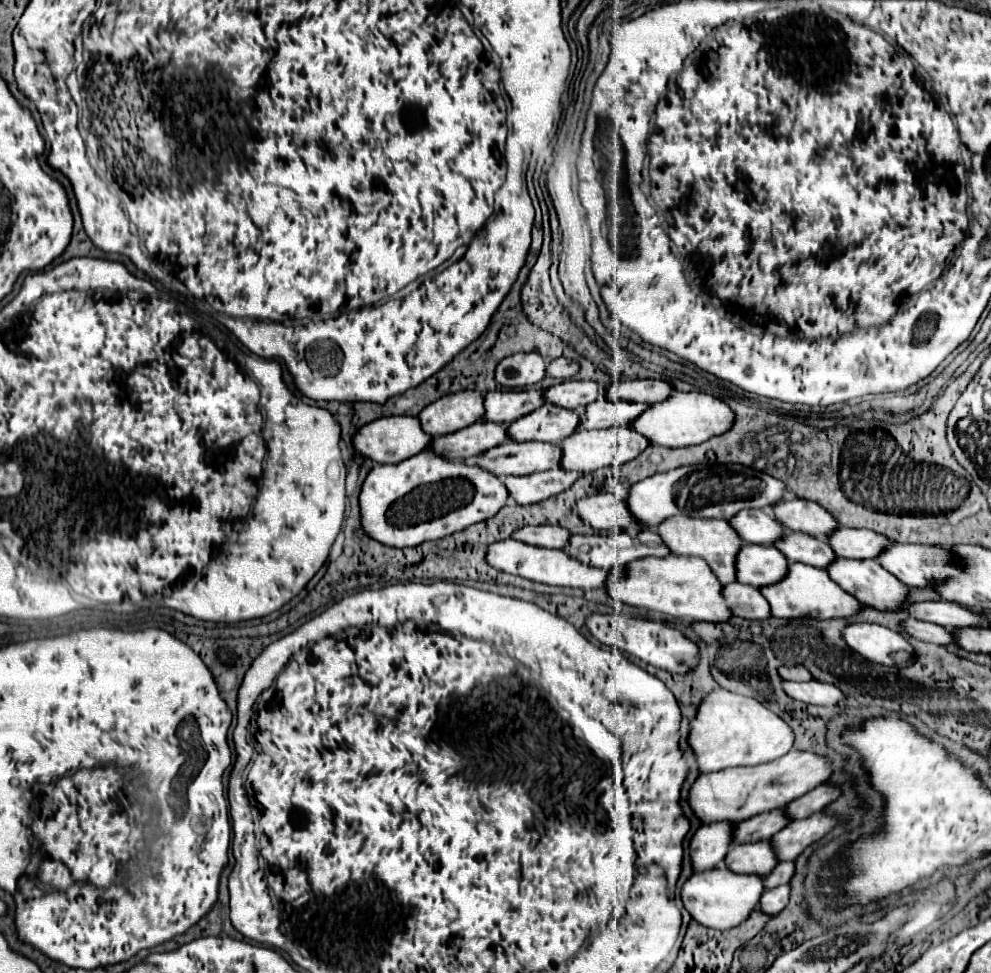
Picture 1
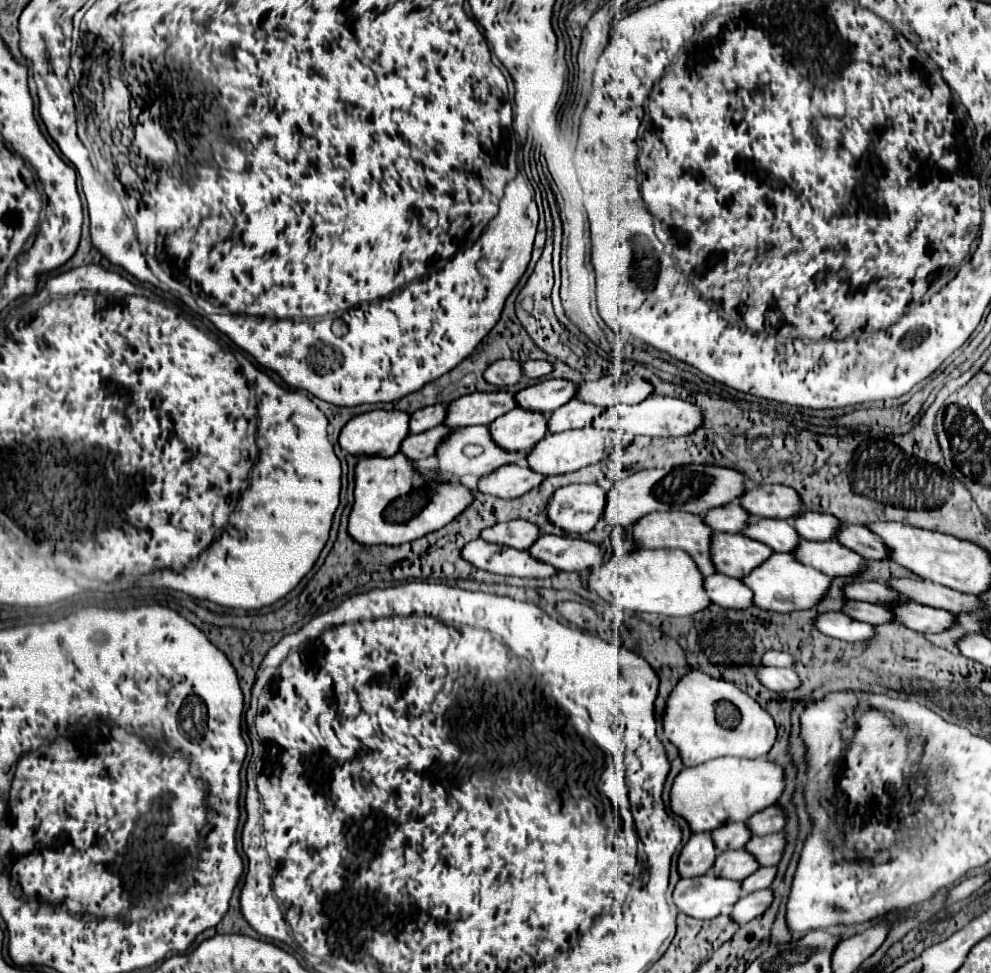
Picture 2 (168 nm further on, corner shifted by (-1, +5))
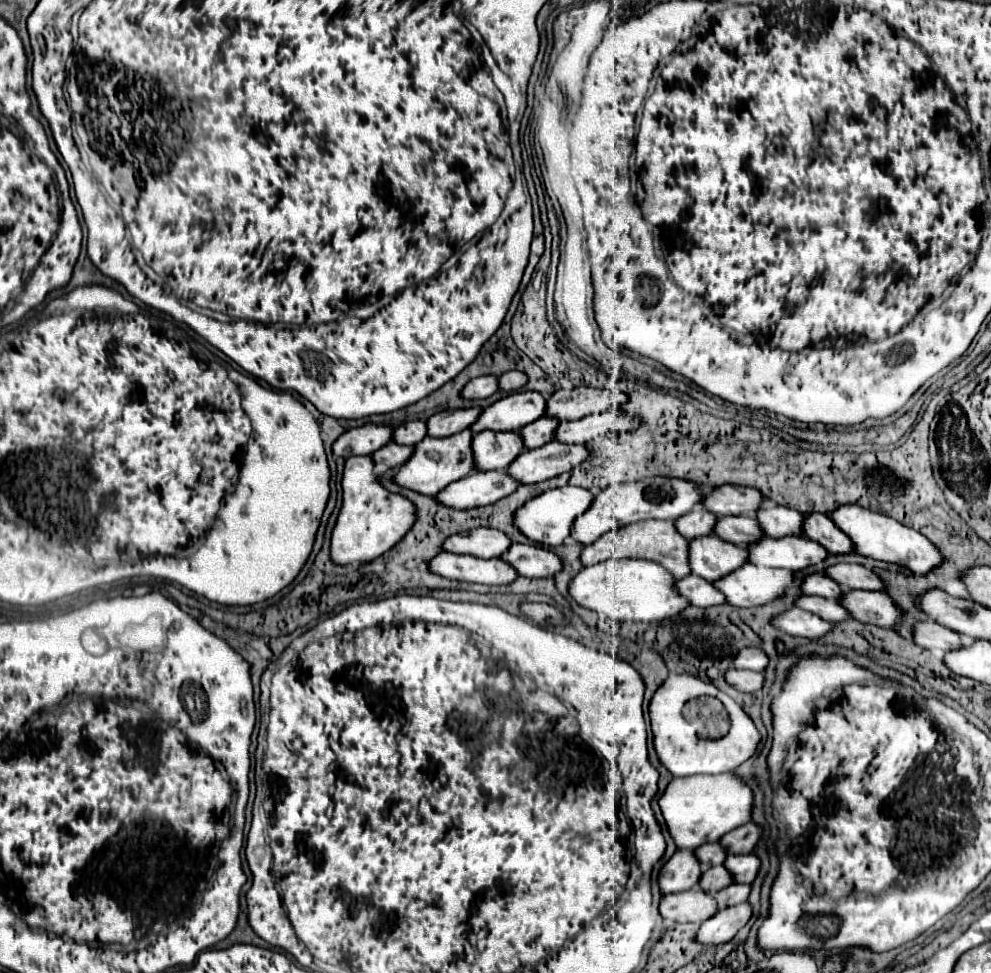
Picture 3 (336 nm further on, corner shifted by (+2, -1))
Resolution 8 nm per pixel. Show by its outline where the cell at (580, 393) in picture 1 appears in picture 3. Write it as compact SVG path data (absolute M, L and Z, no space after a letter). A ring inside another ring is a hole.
M512 392L492 406L484 408L472 432L518 432L522 426L538 420L546 412L546 400L538 392Z

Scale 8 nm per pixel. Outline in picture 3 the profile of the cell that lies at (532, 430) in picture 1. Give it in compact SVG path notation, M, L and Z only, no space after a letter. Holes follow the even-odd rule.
M478 432L472 436L474 468L486 470L506 470L508 464L522 452L522 438L518 432Z

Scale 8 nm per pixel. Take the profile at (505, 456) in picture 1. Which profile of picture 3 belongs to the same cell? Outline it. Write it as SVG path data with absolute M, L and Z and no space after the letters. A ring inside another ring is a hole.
M462 430L462 432L458 432L450 438L430 438L430 436L426 436L422 442L418 442L414 446L414 452L412 452L410 460L406 460L402 466L396 468L392 480L402 488L414 490L418 494L434 496L442 488L446 488L450 482L460 480L474 470L470 442L472 442L470 430Z

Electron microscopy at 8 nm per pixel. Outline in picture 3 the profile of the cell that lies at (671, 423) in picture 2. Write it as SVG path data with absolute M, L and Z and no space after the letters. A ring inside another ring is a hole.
M612 410L602 414L584 416L574 422L560 422L554 440L562 444L586 444L588 440L602 436L604 432L620 432L620 430L632 430L636 426L636 420L626 414L616 414Z

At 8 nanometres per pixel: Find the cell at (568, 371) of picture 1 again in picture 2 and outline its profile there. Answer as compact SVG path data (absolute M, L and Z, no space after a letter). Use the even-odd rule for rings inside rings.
M529 360L529 362L525 362L525 368L523 368L525 372L525 376L529 376L529 378L543 378L543 376L547 376L549 372L551 372L551 362L547 362L547 360Z

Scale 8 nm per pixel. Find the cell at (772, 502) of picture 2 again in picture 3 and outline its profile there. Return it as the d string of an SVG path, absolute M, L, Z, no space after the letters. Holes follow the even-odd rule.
M718 486L712 492L704 494L702 504L708 512L716 516L742 516L742 514L754 514L758 506L762 506L764 496L758 490L752 490L748 486Z

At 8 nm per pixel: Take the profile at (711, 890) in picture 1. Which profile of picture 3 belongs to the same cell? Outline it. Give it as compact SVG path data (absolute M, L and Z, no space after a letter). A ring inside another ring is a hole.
M694 886L692 890L678 892L678 894L666 894L660 900L662 918L674 922L702 924L714 912L716 912L714 896L706 894L700 886Z

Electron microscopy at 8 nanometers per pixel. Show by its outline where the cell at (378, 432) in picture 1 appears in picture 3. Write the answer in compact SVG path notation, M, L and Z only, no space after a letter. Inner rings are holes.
M366 424L360 428L352 428L348 432L344 432L334 444L332 444L332 452L334 456L360 456L360 454L372 454L378 448L382 448L384 444L388 444L392 440L392 428L388 426L376 426L376 424Z

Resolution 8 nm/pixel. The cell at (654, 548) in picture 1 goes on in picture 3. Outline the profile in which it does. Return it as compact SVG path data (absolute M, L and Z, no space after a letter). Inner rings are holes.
M512 544L500 560L510 564L520 576L528 578L546 578L562 570L562 562L556 554L532 544Z

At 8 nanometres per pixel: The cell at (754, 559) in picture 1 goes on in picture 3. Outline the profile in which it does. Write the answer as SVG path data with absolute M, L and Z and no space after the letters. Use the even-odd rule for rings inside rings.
M714 534L694 538L690 542L690 574L698 574L708 582L734 572L746 562L746 558L748 552L744 548L724 542Z

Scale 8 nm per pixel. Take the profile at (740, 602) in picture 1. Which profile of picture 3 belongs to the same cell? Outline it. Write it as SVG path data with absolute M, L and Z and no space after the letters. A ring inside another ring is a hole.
M692 576L690 578L682 578L676 580L676 590L678 594L682 594L692 606L700 606L700 608L708 608L708 606L718 606L724 604L724 594L720 594L710 582Z

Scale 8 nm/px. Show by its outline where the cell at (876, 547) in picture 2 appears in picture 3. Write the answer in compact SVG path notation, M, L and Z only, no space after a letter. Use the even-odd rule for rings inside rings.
M810 514L804 518L802 524L802 534L806 538L812 538L820 546L824 546L830 554L840 554L840 552L852 552L850 548L850 538L840 532L840 528L826 516L826 514Z

